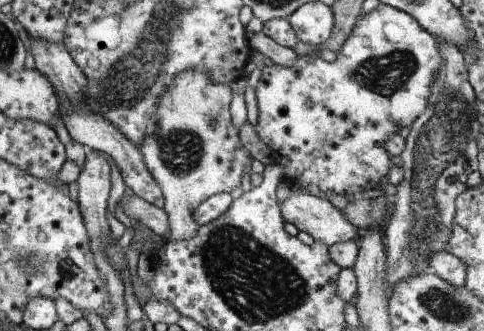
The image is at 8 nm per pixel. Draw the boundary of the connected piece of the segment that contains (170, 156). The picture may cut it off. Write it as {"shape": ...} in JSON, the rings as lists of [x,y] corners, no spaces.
{"shape":[[[185,69],[174,78],[174,84],[169,85],[166,93],[158,98],[155,132],[147,135],[139,146],[149,172],[162,190],[163,208],[169,219],[171,241],[186,241],[194,237],[200,227],[194,217],[196,206],[214,194],[235,190],[241,186],[243,174],[251,172],[253,158],[243,148],[239,130],[233,126],[229,113],[229,104],[233,98],[231,87],[227,83],[213,82],[204,70]]]}

